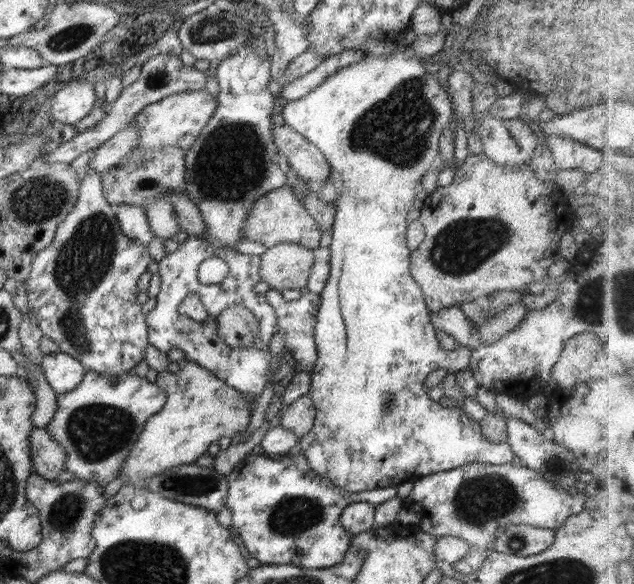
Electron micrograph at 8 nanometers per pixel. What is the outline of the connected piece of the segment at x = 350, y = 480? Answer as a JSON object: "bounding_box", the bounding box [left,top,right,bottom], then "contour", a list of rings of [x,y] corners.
{"bounding_box":[277,43,515,492],"contour":[[[399,43],[399,51],[382,57],[371,53],[360,54],[353,59],[351,65],[342,68],[337,73],[327,78],[319,87],[307,94],[304,98],[295,101],[281,103],[277,118],[279,122],[288,125],[304,136],[310,144],[313,144],[326,157],[329,165],[337,172],[338,196],[336,202],[336,215],[333,222],[333,238],[329,246],[331,251],[330,273],[325,288],[320,292],[320,301],[316,312],[314,326],[316,349],[318,357],[313,371],[310,374],[309,396],[312,398],[315,410],[313,428],[300,437],[300,452],[305,455],[309,466],[319,476],[330,480],[338,487],[349,492],[363,492],[376,488],[398,487],[402,482],[413,482],[422,476],[429,476],[436,472],[450,471],[464,464],[478,462],[481,464],[507,464],[512,463],[515,453],[511,450],[507,441],[495,444],[483,433],[480,422],[469,417],[461,408],[442,406],[439,401],[431,399],[428,388],[425,388],[425,380],[429,374],[439,368],[447,368],[451,372],[466,370],[470,363],[470,348],[466,346],[456,347],[453,351],[447,351],[439,347],[439,340],[435,335],[435,328],[431,324],[432,311],[427,308],[421,287],[413,280],[410,273],[410,256],[413,251],[408,247],[407,236],[407,213],[413,210],[411,207],[415,198],[415,186],[421,183],[421,178],[431,171],[439,160],[439,138],[449,121],[453,121],[453,106],[439,83],[437,73],[425,71],[421,57],[412,51],[409,45]]]}

